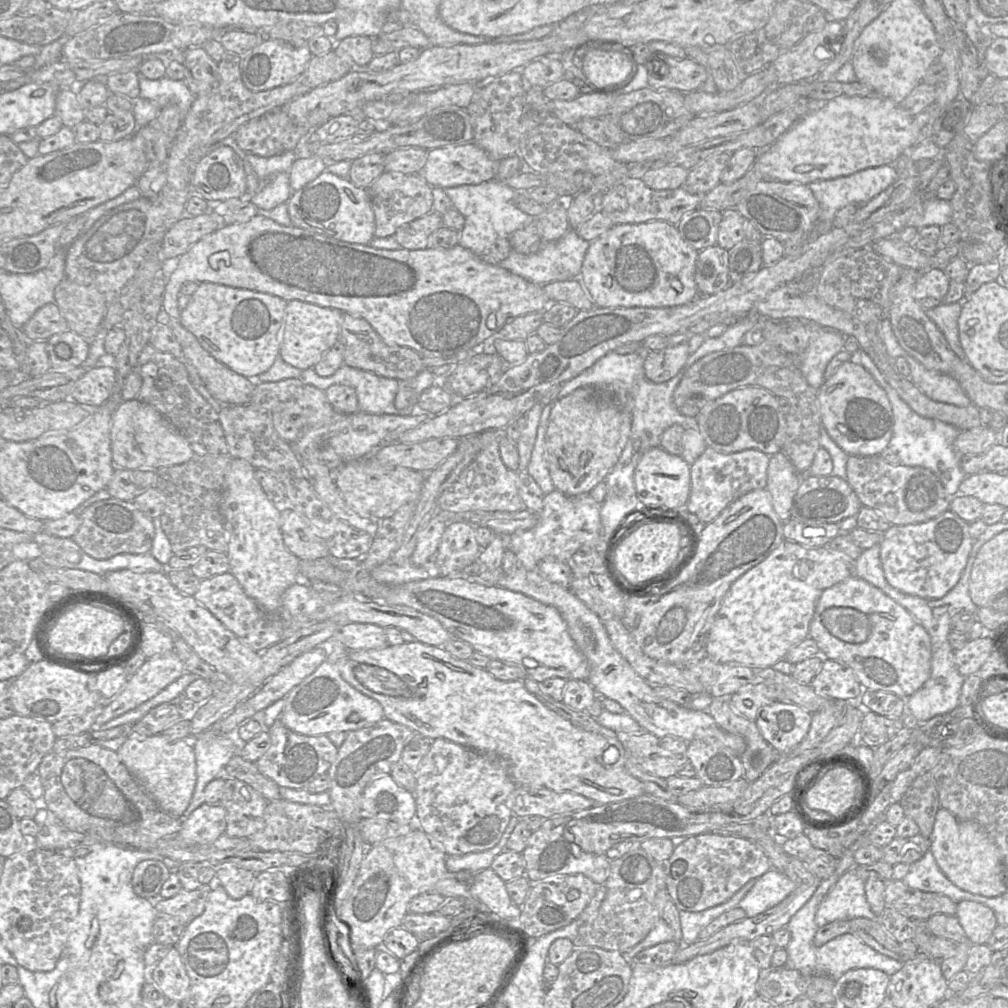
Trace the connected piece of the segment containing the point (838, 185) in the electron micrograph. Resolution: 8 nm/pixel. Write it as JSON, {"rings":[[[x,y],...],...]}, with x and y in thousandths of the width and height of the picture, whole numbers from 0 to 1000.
{"rings":[[[875,164],[840,175],[811,179],[802,184],[813,203],[813,218],[825,221],[833,206],[861,200],[890,178],[891,174],[886,165]]]}

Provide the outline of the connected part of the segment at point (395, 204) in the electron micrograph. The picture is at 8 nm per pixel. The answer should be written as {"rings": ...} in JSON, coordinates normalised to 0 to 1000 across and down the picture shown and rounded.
{"rings":[[[381,171],[363,188],[372,214],[373,236],[391,233],[401,222],[430,209],[430,186],[416,173]]]}

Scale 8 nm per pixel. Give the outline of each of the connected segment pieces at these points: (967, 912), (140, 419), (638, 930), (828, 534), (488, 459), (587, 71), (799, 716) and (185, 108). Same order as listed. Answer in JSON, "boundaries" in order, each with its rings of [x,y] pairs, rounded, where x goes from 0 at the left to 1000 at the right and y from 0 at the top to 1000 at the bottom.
{"boundaries":[[[[955,893],[949,897],[950,911],[963,937],[978,937],[990,919],[986,905],[976,897]]],[[[138,396],[123,398],[114,406],[110,415],[109,437],[115,464],[157,466],[184,459],[192,451],[185,435],[152,403]]],[[[627,842],[617,850],[606,853],[605,866],[597,877],[601,888],[591,909],[579,916],[569,931],[569,939],[589,938],[615,945],[623,944],[636,935],[655,911],[651,899],[652,886],[661,881],[660,859],[638,842]]],[[[783,516],[777,521],[777,531],[801,544],[816,543],[833,531],[833,525],[828,519],[795,519]]],[[[484,427],[476,431],[478,445],[472,454],[456,469],[453,476],[442,484],[434,496],[435,507],[448,509],[477,508],[512,508],[520,505],[514,489],[514,467],[506,466],[499,459],[495,438],[496,429]]],[[[585,48],[578,58],[577,68],[581,80],[590,87],[598,88],[618,80],[633,63],[615,51],[600,48]]],[[[774,695],[758,700],[748,716],[756,731],[773,747],[790,740],[800,730],[806,708],[797,702]]],[[[138,75],[138,87],[139,97],[149,99],[159,107],[173,102],[182,115],[185,115],[193,97],[182,79],[171,79],[164,75],[156,79]]]]}

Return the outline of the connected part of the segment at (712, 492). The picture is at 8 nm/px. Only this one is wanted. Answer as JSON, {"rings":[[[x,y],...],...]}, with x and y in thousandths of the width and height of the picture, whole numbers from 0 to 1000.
{"rings":[[[749,445],[727,449],[700,446],[685,463],[685,490],[680,506],[699,520],[706,518],[719,504],[742,488],[760,485],[764,452]]]}

